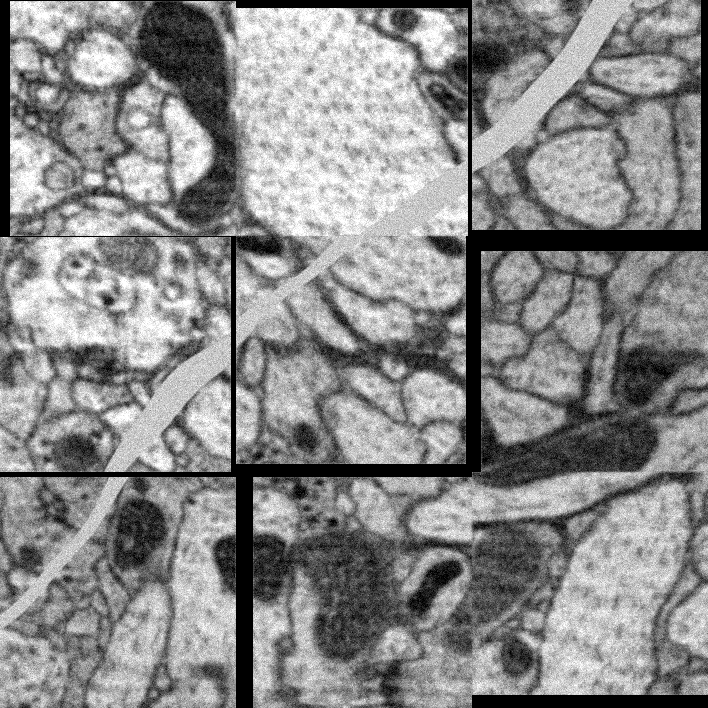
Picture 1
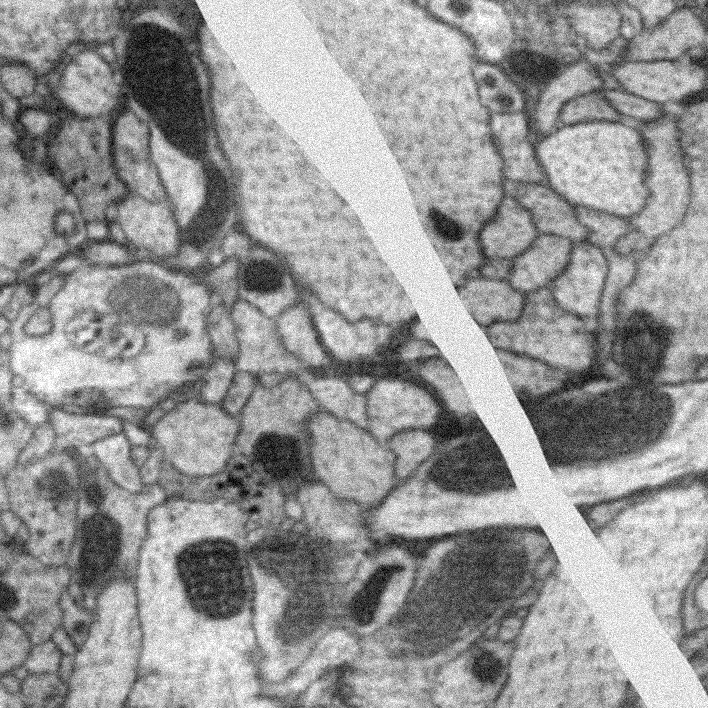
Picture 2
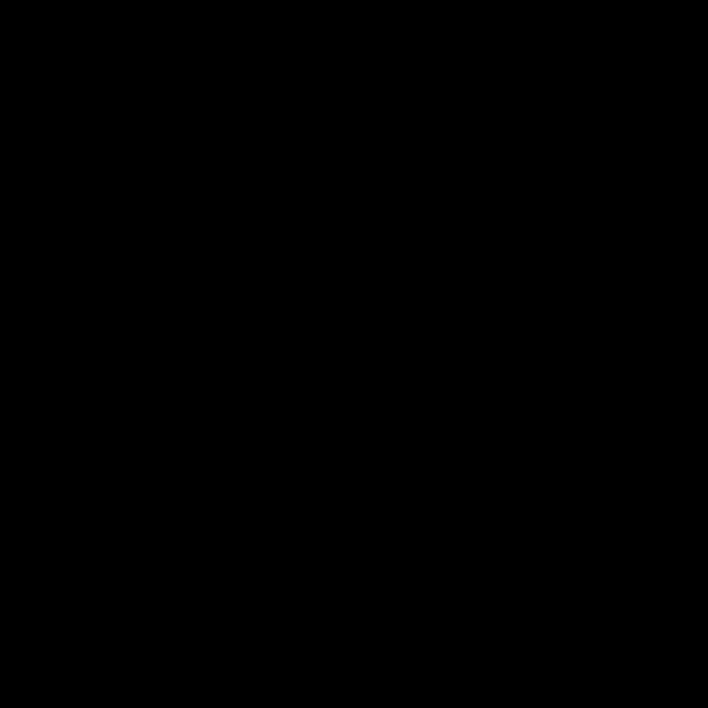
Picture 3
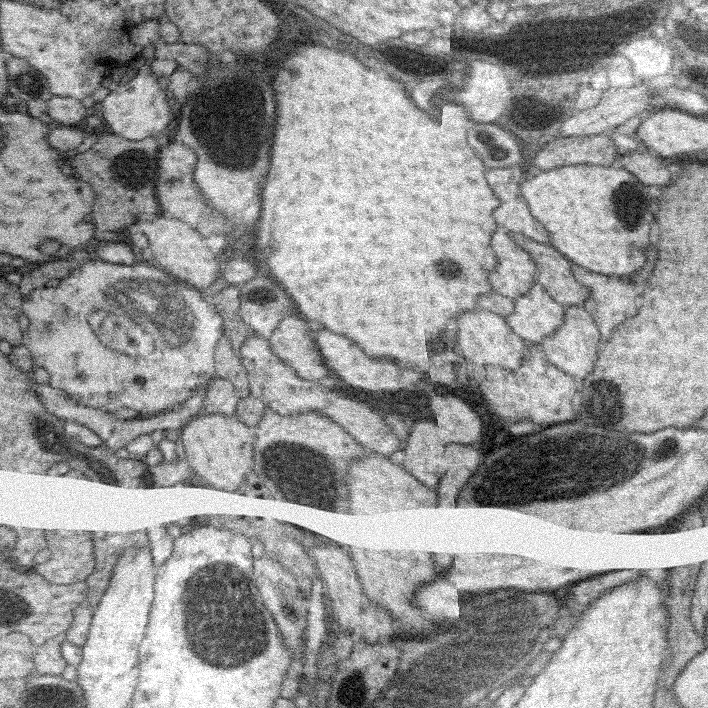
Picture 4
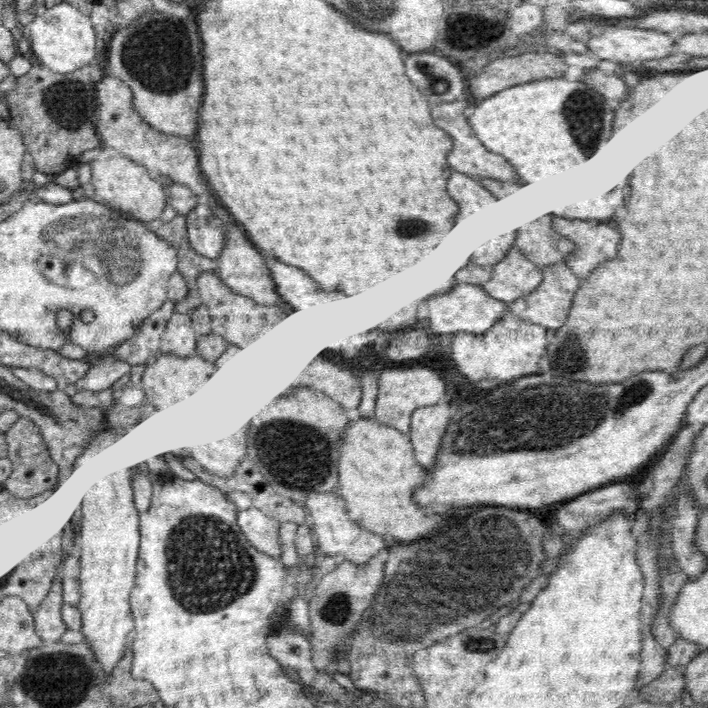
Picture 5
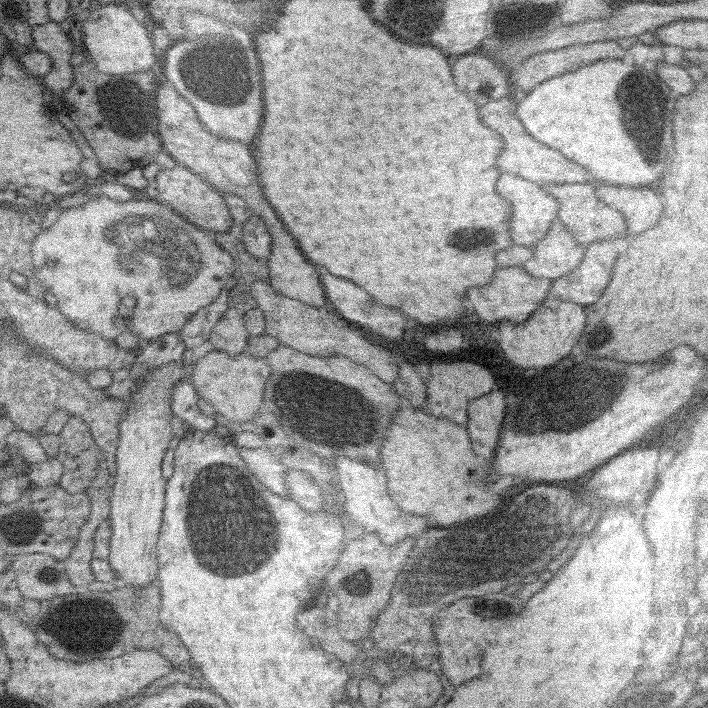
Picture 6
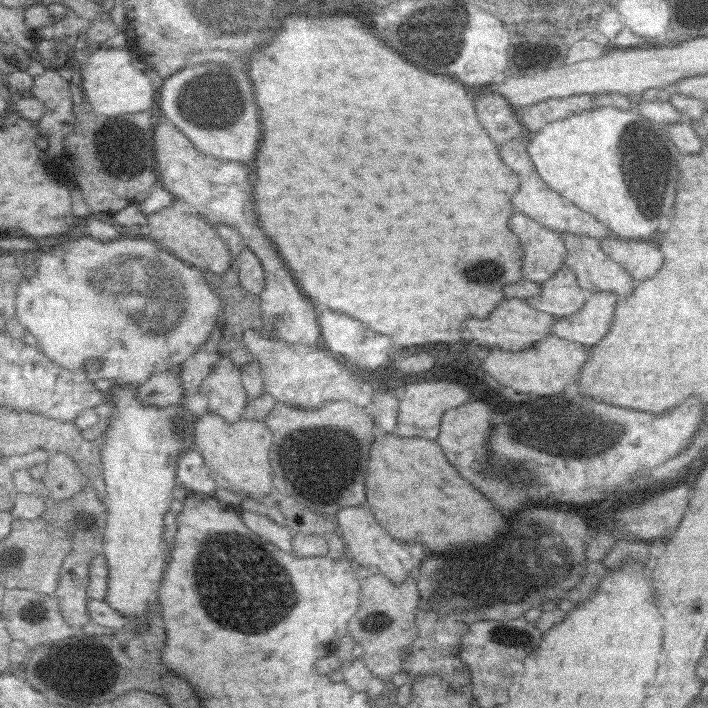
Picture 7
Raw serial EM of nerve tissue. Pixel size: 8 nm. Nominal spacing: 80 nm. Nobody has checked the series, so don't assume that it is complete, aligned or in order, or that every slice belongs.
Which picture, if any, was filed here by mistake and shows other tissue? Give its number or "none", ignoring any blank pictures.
none

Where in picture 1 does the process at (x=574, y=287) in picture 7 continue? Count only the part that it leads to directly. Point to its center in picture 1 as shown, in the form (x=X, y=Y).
(x=552, y=293)

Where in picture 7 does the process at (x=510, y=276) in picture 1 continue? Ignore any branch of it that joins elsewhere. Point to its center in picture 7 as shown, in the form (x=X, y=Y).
(x=544, y=251)

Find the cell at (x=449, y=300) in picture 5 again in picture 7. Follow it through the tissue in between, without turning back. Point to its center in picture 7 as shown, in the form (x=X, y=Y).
(x=514, y=326)

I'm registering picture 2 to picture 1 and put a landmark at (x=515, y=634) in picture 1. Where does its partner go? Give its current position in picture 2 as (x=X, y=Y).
(x=487, y=644)

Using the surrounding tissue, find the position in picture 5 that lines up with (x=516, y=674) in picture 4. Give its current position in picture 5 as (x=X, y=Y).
(x=506, y=599)

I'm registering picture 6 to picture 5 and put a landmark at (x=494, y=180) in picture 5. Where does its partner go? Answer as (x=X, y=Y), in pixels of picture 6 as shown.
(x=544, y=178)

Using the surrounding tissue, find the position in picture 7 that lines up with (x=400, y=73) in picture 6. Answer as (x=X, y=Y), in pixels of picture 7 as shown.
(x=416, y=96)

